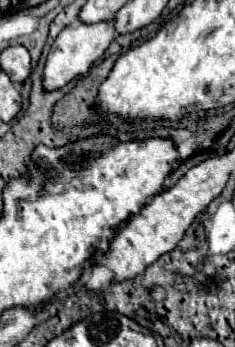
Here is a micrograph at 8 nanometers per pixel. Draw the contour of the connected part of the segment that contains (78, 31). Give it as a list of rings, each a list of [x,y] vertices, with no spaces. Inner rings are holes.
[[[103,20],[103,22],[95,22],[95,24],[77,22],[75,26],[73,24],[65,26],[59,32],[59,36],[55,38],[55,42],[51,46],[51,52],[47,56],[43,86],[47,90],[57,90],[57,88],[63,88],[65,84],[69,84],[73,78],[85,76],[89,72],[91,64],[105,54],[105,50],[115,40],[115,36],[117,36],[117,30],[115,30],[113,20]]]

